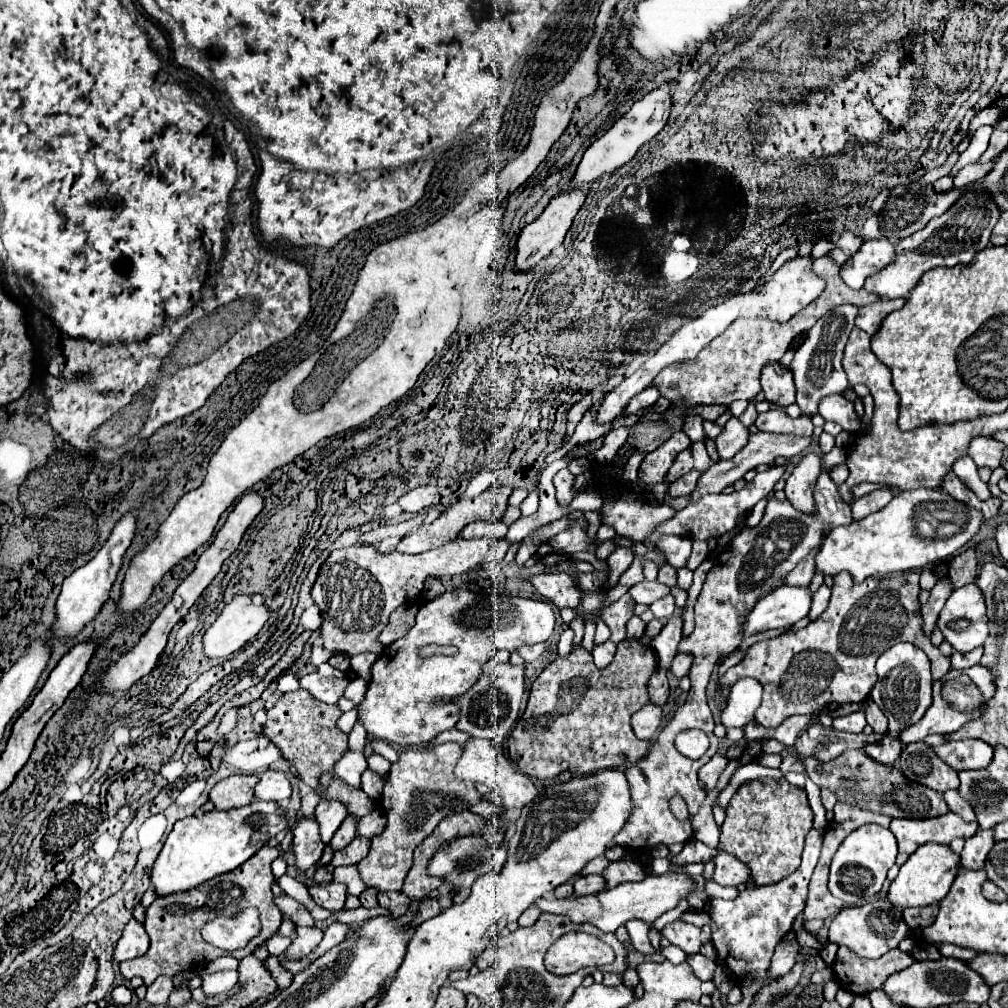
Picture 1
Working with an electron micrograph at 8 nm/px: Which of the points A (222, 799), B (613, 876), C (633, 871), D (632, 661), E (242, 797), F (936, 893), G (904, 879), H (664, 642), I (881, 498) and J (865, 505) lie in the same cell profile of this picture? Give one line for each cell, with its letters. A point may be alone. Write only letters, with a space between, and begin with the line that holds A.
A E
B C
D
F G
H
I J

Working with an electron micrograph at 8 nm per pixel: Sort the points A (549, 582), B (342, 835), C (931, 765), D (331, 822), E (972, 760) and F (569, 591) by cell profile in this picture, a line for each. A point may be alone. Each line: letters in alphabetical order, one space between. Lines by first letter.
A F
B
C
D
E

